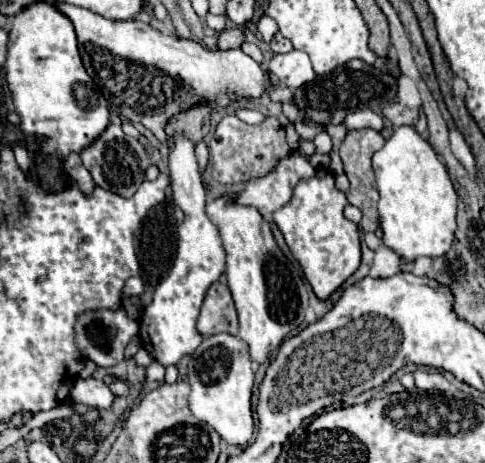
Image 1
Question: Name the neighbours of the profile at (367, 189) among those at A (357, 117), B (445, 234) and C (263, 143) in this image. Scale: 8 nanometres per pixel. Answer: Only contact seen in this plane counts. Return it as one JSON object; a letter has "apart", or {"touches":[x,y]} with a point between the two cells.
{"A":{"touches":[364,127]},"B":{"touches":[376,184]},"C":"apart"}

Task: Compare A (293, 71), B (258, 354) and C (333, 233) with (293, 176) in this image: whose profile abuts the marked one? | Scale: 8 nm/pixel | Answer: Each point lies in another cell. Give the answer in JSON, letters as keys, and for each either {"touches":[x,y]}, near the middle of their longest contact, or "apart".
{"A":"apart","B":{"touches":[251,205]},"C":{"touches":[293,191]}}

